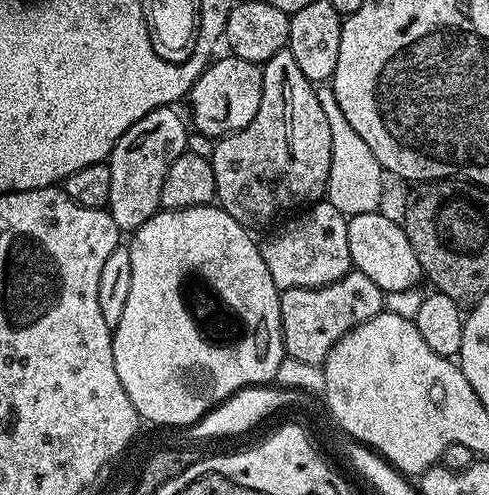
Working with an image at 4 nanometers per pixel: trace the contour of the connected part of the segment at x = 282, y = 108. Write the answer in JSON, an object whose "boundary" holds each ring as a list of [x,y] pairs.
{"boundary":[[[286,50],[273,54],[273,58],[269,58],[262,69],[261,106],[253,122],[249,122],[249,126],[240,132],[231,132],[216,139],[215,149],[209,152],[218,207],[226,210],[248,230],[256,230],[290,208],[302,209],[312,202],[322,201],[327,191],[330,168],[330,126],[317,100],[316,85],[307,80],[305,74],[301,74],[293,54]]]}

